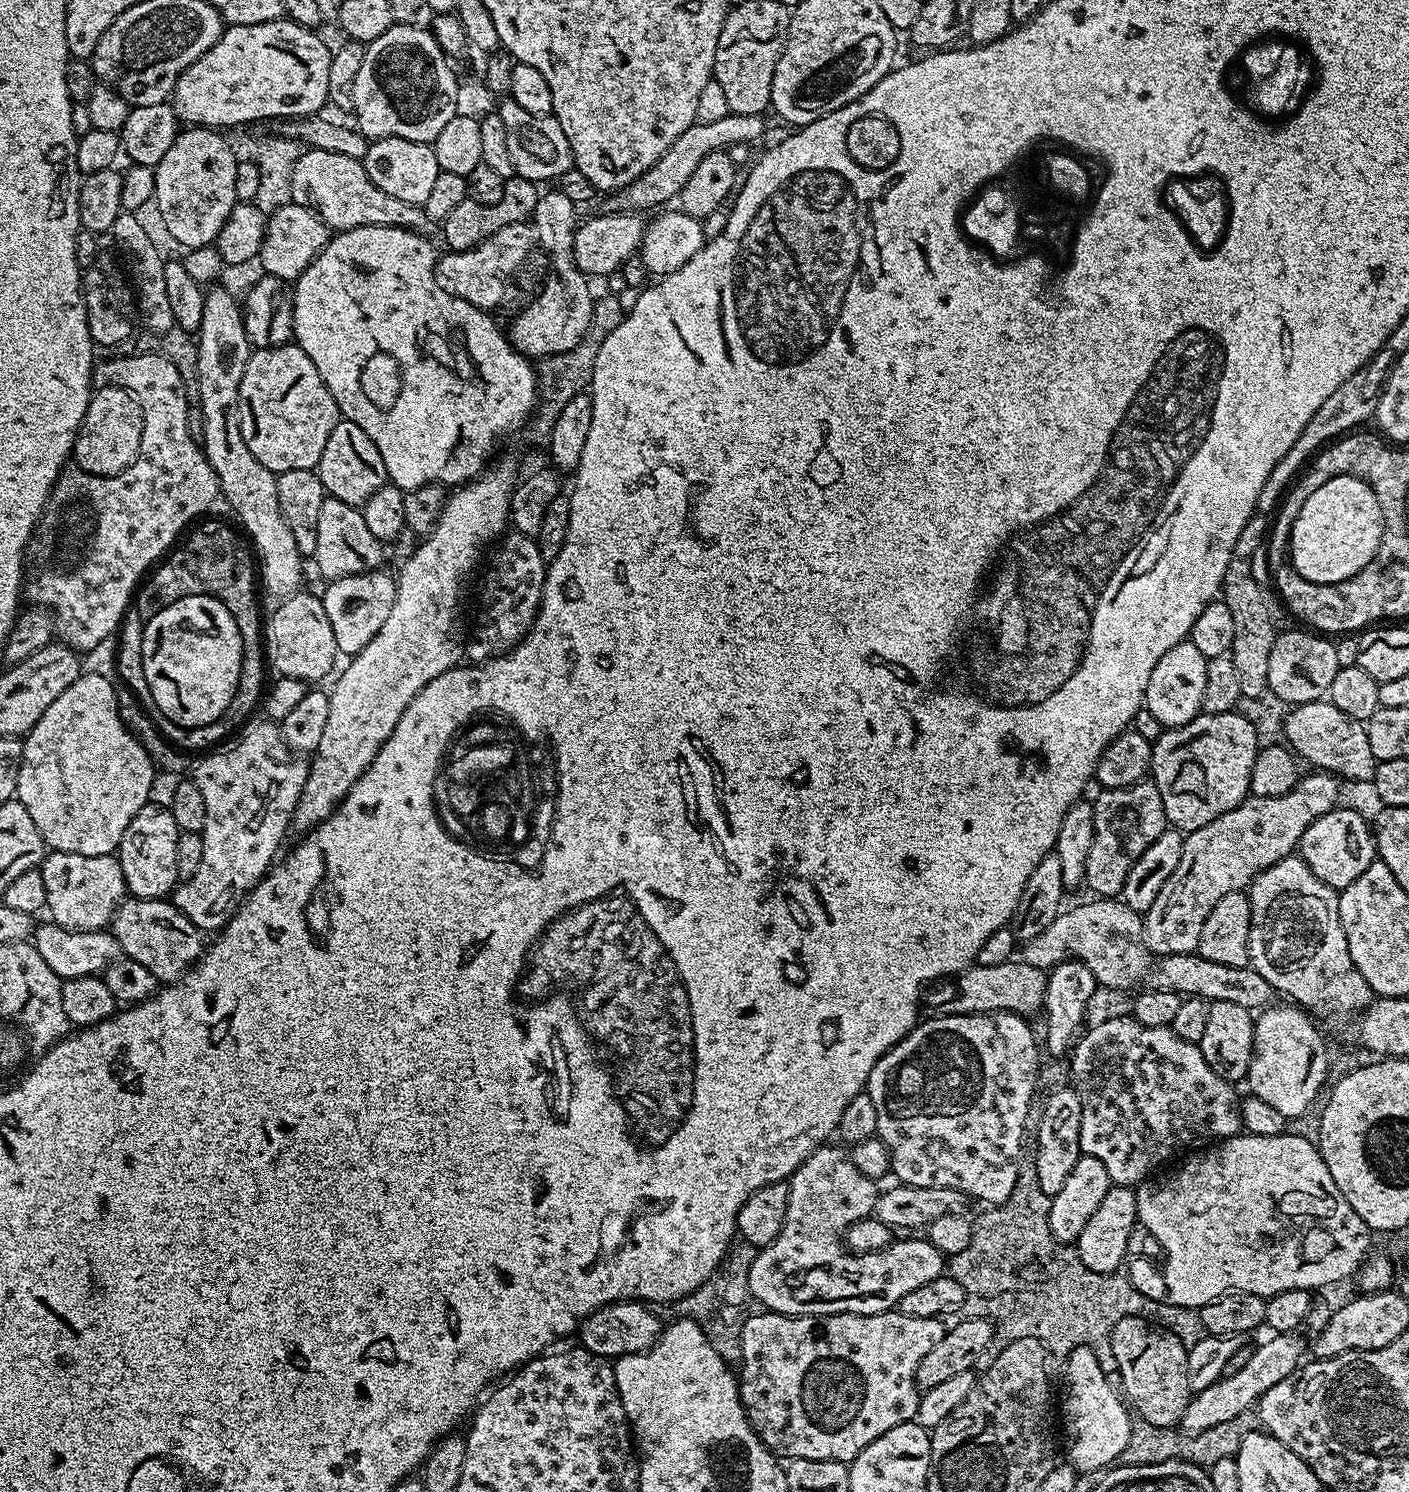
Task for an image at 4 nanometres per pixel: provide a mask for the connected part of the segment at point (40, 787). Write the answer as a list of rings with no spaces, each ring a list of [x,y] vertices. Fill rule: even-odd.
[[[85,671],[46,706],[46,714],[38,718],[23,741],[24,761],[20,763],[15,799],[26,806],[30,818],[34,818],[34,826],[38,826],[45,845],[70,854],[113,855],[134,814],[149,803],[154,775],[152,760],[118,714],[113,681],[96,672]]]

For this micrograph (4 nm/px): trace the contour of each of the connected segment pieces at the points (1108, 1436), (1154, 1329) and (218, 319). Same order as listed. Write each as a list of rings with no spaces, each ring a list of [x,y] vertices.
[[[1074,1349],[1068,1355],[1066,1365],[1068,1365],[1068,1389],[1064,1392],[1064,1440],[1068,1443],[1066,1460],[1077,1473],[1096,1474],[1115,1465],[1118,1456],[1126,1449],[1132,1420],[1130,1408],[1122,1399],[1121,1393],[1117,1389],[1117,1393],[1112,1389],[1112,1380],[1104,1374],[1102,1367],[1098,1366],[1098,1360],[1090,1349]]]
[[[1144,1316],[1122,1318],[1114,1326],[1112,1340],[1118,1379],[1124,1383],[1123,1395],[1135,1415],[1154,1426],[1176,1428],[1194,1395],[1186,1378],[1188,1350],[1174,1334]]]
[[[212,286],[205,291],[202,322],[195,337],[196,388],[200,391],[200,420],[204,423],[202,447],[218,478],[223,499],[228,499],[229,506],[236,511],[241,524],[239,527],[246,533],[258,557],[258,580],[263,591],[265,588],[275,598],[287,598],[301,591],[305,561],[278,506],[277,473],[262,466],[262,462],[250,454],[246,438],[242,438],[238,386],[242,382],[242,374],[246,374],[246,362],[254,349],[246,338],[241,301],[220,287]]]

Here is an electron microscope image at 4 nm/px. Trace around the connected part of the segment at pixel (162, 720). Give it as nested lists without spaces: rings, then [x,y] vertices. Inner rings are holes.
[[[256,632],[256,636],[252,636],[252,640],[245,640],[243,642],[242,669],[239,671],[239,684],[235,690],[235,698],[231,700],[231,704],[227,708],[225,715],[220,717],[219,720],[215,720],[214,723],[202,727],[186,728],[178,726],[177,723],[166,718],[162,711],[158,710],[158,706],[155,705],[151,693],[148,694],[148,704],[143,706],[144,712],[151,718],[156,728],[162,733],[168,743],[175,745],[176,748],[185,753],[196,752],[198,750],[204,752],[217,745],[214,743],[224,739],[235,728],[236,724],[244,721],[249,716],[255,706],[257,708],[264,694],[266,674],[268,675],[266,653],[263,648],[263,636]]]

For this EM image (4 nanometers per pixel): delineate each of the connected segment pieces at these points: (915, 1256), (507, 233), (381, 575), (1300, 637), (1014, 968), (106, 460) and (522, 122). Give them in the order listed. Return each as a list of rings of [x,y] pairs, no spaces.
[[[821,1146],[815,1148],[814,1151],[806,1158],[806,1162],[802,1162],[802,1166],[798,1166],[798,1170],[787,1181],[788,1185],[788,1205],[786,1206],[786,1222],[782,1224],[782,1230],[778,1234],[778,1238],[774,1242],[770,1242],[765,1248],[759,1249],[757,1257],[749,1266],[749,1272],[746,1279],[746,1288],[758,1303],[769,1312],[780,1312],[784,1316],[837,1316],[838,1314],[854,1314],[855,1316],[873,1316],[879,1312],[893,1311],[899,1305],[902,1298],[906,1298],[906,1294],[910,1294],[910,1290],[922,1286],[926,1282],[934,1282],[934,1278],[945,1275],[946,1257],[935,1248],[934,1245],[926,1238],[920,1240],[900,1240],[883,1248],[881,1252],[874,1254],[862,1254],[856,1256],[849,1252],[844,1246],[842,1239],[844,1231],[854,1222],[858,1222],[862,1218],[872,1215],[872,1208],[876,1205],[878,1195],[877,1181],[866,1178],[866,1174],[862,1174],[862,1170],[858,1170],[858,1166],[854,1166],[854,1162],[848,1158],[848,1153],[843,1147],[828,1148],[829,1146]]]
[[[531,223],[508,224],[471,250],[443,253],[437,259],[436,281],[452,296],[470,302],[481,311],[493,311],[492,308],[501,304],[510,279],[525,264],[537,244],[536,229]]]
[[[385,570],[363,572],[353,576],[343,576],[331,581],[328,589],[322,592],[322,599],[326,606],[326,615],[330,618],[330,627],[334,630],[334,642],[345,657],[351,658],[362,651],[382,630],[382,622],[390,618],[390,610],[394,610],[394,598],[396,597],[397,577]]]
[[[1312,630],[1300,631],[1304,632],[1281,631],[1274,642],[1274,650],[1270,650],[1268,691],[1284,700],[1288,706],[1325,699],[1330,682],[1334,682],[1334,674],[1338,674],[1340,669],[1336,645],[1327,635]]]
[[[1011,959],[1002,966],[975,963],[960,973],[955,984],[956,993],[952,1000],[945,1002],[945,1013],[953,1016],[983,1016],[994,1012],[1013,1012],[1015,1016],[1032,1018],[1035,1012],[1037,1015],[1044,1007],[1044,991],[1048,981],[1045,969]]]
[[[101,385],[92,394],[83,416],[82,426],[73,444],[73,461],[83,472],[96,477],[112,477],[124,472],[136,460],[141,450],[141,404],[125,388]]]
[[[511,98],[503,99],[501,102],[503,103],[497,109],[496,115],[505,123],[506,142],[509,143],[510,158],[514,161],[517,177],[544,184],[548,180],[558,180],[562,174],[573,171],[573,148],[555,116],[528,112]]]

